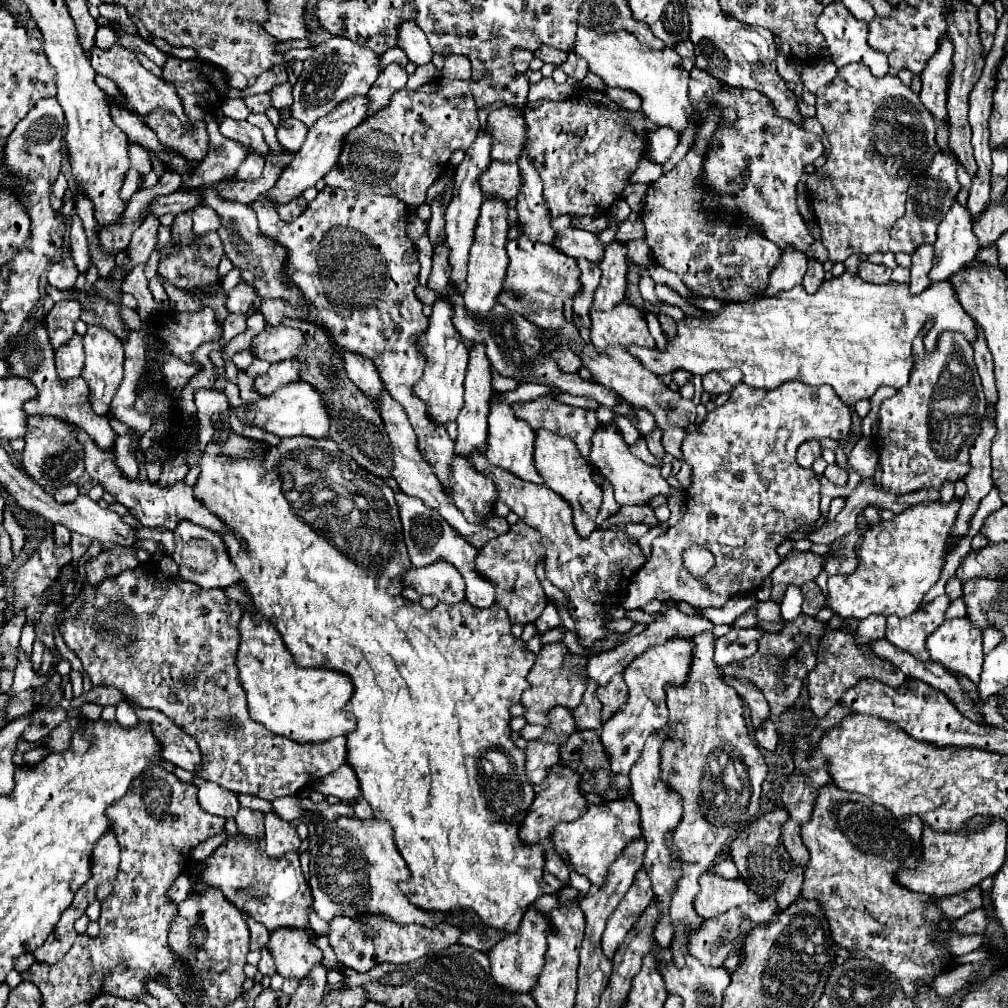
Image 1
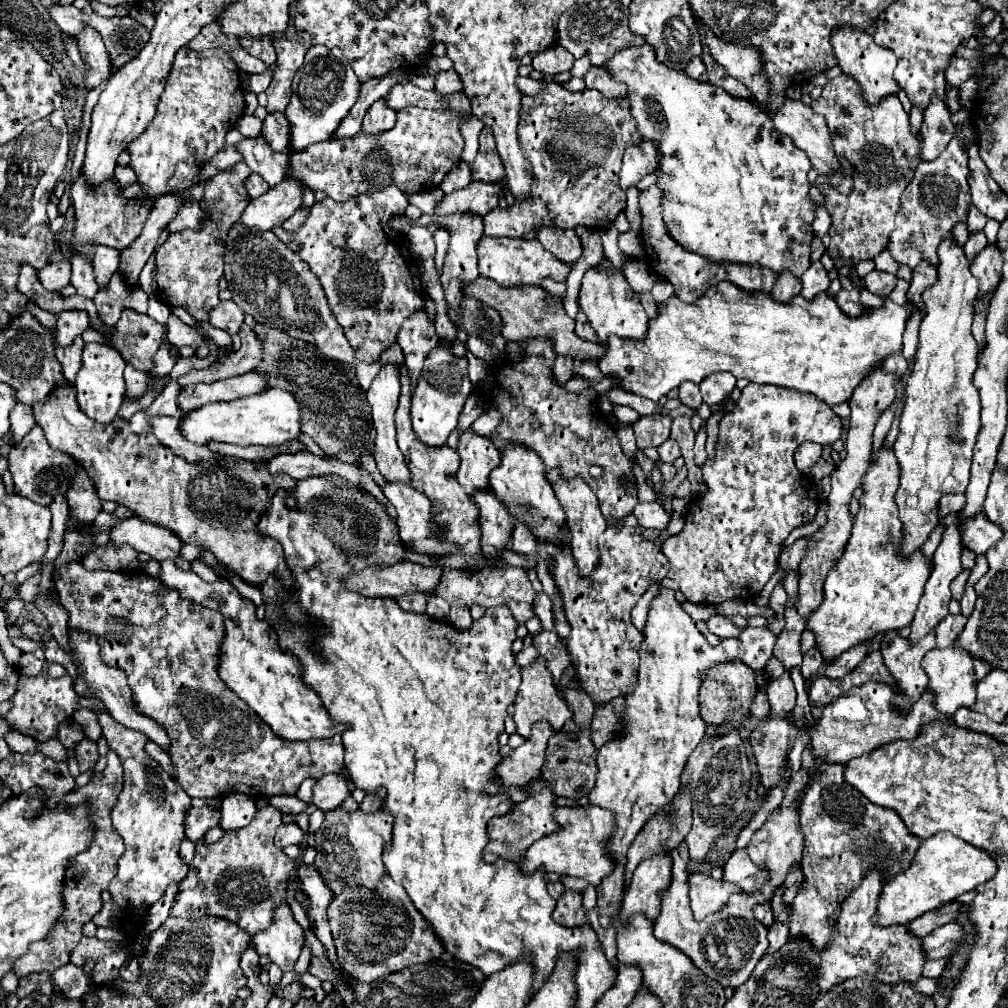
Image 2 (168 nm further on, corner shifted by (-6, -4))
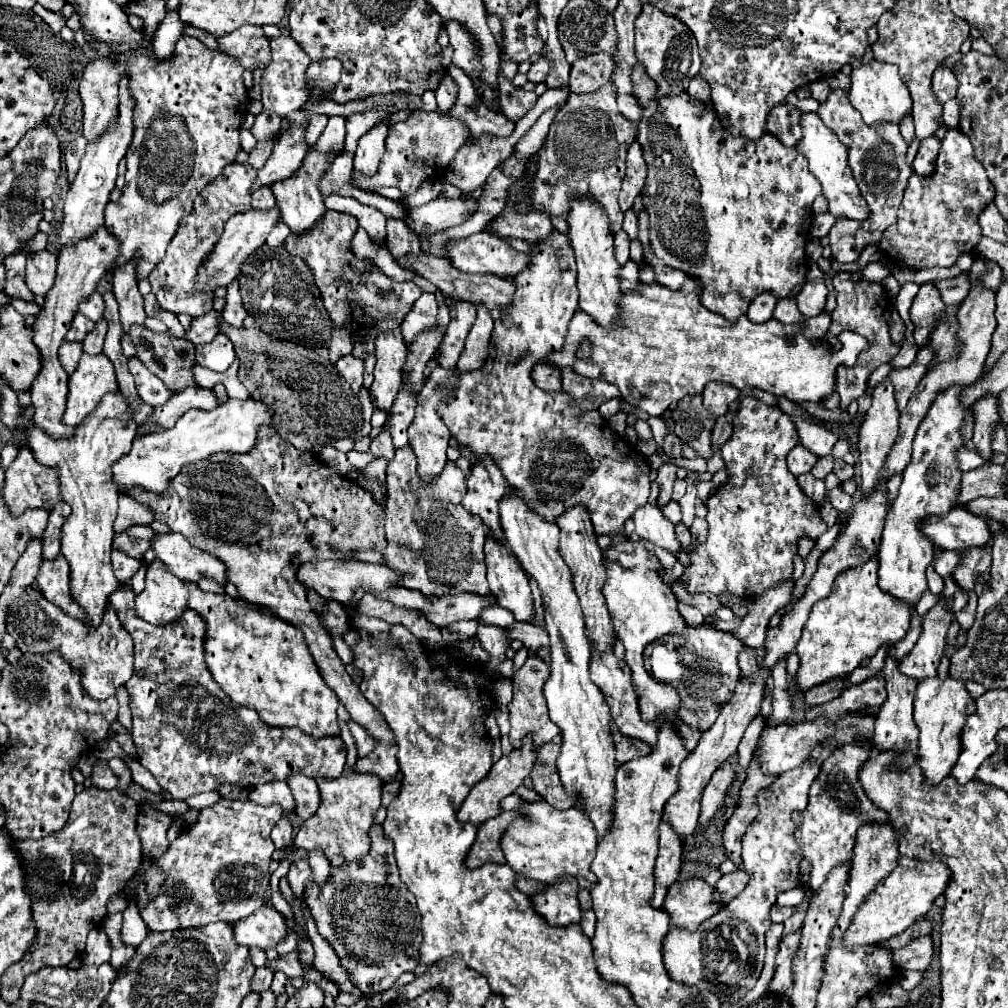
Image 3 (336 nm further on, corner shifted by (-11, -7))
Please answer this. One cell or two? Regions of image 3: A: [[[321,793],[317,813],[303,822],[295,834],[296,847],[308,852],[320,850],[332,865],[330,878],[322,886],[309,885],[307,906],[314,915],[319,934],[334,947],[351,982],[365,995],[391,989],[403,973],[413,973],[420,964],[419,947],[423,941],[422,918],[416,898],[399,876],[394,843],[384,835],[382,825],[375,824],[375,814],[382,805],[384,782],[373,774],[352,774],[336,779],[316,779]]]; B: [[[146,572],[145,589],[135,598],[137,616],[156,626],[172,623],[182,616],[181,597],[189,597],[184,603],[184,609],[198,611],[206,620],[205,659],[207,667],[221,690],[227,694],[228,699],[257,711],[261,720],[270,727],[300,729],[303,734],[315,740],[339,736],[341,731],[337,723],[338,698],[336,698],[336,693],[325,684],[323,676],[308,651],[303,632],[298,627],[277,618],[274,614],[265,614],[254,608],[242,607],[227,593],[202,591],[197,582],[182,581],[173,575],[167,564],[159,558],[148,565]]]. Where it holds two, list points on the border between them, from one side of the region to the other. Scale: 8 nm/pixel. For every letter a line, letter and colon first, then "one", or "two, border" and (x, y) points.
A: two, border (376, 824), (369, 831), (370, 848), (364, 856), (332, 867)
B: one

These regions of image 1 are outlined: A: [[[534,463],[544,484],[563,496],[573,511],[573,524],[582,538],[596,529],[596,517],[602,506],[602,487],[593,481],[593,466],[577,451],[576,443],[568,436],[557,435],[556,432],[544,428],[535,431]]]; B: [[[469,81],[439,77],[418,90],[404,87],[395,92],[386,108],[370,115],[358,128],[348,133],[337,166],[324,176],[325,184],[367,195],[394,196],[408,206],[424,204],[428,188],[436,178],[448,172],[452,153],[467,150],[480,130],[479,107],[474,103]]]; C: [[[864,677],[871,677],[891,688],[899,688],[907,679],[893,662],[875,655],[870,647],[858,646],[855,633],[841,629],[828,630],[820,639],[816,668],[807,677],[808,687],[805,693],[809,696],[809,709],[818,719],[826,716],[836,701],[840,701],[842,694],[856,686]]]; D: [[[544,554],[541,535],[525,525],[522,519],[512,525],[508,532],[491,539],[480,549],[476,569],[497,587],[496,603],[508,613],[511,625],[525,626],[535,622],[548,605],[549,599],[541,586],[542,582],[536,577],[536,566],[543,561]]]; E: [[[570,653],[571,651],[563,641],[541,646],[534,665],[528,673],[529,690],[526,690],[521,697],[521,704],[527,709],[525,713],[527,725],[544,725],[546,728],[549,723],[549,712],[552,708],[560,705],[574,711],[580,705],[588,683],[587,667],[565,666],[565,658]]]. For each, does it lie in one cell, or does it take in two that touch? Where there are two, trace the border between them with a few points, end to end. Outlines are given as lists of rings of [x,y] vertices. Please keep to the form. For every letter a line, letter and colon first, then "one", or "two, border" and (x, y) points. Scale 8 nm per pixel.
A: one
B: one
C: one
D: one
E: one

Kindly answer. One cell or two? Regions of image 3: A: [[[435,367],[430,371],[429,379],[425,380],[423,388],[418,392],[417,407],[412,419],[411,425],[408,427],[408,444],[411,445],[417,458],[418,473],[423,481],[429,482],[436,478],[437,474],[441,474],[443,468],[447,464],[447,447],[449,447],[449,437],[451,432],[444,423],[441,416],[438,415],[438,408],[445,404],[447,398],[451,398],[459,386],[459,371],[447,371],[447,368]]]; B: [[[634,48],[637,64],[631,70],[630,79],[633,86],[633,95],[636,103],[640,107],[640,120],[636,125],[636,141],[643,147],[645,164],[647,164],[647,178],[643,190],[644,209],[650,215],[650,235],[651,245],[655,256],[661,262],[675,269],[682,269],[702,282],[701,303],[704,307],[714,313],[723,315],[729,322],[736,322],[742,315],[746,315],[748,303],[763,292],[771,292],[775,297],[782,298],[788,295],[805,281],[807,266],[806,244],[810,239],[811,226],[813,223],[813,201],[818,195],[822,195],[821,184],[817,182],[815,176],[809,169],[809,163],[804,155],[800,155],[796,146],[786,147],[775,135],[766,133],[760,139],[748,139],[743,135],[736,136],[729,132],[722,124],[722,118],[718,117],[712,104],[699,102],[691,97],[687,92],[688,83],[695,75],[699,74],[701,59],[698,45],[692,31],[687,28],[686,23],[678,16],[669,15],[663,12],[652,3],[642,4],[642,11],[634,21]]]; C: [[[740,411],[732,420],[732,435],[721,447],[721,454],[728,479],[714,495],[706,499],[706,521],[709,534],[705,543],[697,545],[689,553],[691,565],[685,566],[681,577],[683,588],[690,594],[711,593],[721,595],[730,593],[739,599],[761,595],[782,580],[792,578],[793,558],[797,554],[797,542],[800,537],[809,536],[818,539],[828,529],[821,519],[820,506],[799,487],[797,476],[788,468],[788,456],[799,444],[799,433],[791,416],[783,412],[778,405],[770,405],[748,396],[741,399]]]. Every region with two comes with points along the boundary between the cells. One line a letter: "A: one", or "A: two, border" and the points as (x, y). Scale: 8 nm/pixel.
A: one
B: two, border (638, 63), (644, 66), (656, 83), (659, 94), (686, 91)
C: one

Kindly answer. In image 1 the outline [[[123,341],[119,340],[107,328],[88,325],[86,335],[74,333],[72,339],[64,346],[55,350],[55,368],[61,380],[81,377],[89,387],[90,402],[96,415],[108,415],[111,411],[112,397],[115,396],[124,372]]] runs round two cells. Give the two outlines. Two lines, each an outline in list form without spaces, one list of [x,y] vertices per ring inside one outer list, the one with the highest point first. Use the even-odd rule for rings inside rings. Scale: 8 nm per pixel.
[[[88,325],[86,335],[83,337],[83,345],[85,366],[81,372],[81,378],[84,378],[88,384],[92,410],[96,412],[96,415],[108,415],[111,411],[112,397],[115,396],[123,379],[125,359],[123,341],[119,340],[113,332],[109,332],[107,328]]]
[[[74,333],[72,339],[55,350],[55,368],[61,380],[81,377],[85,366],[83,336]]]

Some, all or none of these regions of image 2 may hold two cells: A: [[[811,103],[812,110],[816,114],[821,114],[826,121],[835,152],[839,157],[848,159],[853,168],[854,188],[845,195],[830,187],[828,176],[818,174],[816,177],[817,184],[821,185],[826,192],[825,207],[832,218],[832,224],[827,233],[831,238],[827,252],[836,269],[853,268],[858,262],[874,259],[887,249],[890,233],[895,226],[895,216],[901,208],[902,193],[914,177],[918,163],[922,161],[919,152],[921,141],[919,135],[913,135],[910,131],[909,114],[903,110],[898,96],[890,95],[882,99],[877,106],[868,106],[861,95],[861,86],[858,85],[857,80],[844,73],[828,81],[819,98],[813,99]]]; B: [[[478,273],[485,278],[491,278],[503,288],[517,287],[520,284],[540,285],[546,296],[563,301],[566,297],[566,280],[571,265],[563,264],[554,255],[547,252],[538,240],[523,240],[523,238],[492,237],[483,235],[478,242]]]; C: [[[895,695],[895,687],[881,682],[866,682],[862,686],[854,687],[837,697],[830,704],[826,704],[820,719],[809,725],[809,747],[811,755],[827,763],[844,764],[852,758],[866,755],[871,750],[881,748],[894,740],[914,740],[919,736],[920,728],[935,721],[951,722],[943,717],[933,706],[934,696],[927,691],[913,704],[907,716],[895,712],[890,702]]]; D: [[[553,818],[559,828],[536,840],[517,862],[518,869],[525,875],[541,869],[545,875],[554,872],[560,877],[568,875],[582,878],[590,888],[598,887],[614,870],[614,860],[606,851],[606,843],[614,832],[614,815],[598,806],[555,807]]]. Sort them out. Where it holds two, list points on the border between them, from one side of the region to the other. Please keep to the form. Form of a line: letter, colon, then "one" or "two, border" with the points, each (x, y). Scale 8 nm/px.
A: one
B: two, border (565, 281), (558, 281), (549, 276), (538, 284)
C: one
D: one

